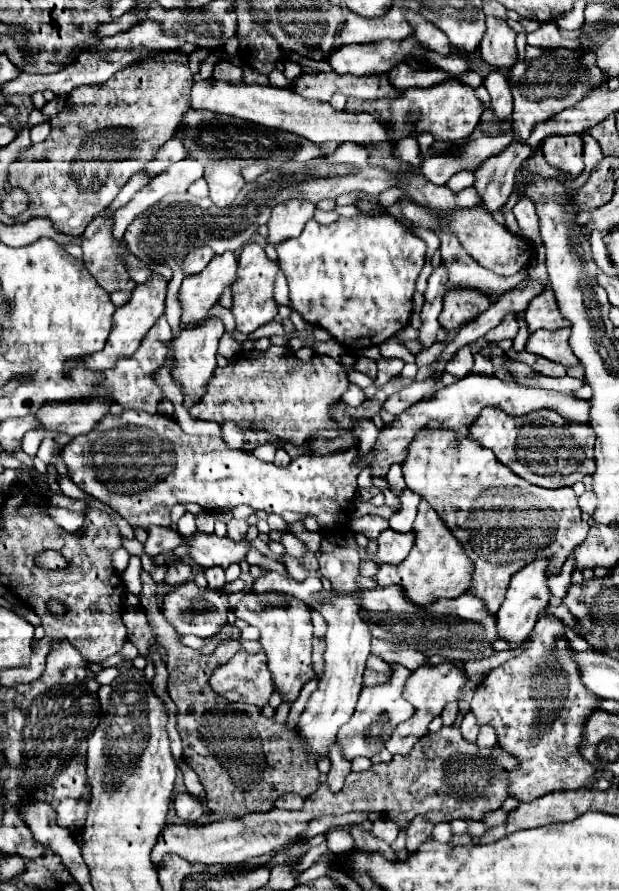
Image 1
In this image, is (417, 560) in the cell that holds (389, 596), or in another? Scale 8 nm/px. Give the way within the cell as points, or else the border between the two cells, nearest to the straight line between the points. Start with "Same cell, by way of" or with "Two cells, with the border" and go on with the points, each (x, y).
Two cells, with the border (377, 586), (400, 586), (401, 590), (404, 590), (404, 597), (410, 603), (414, 603), (417, 606), (431, 606), (435, 602)

